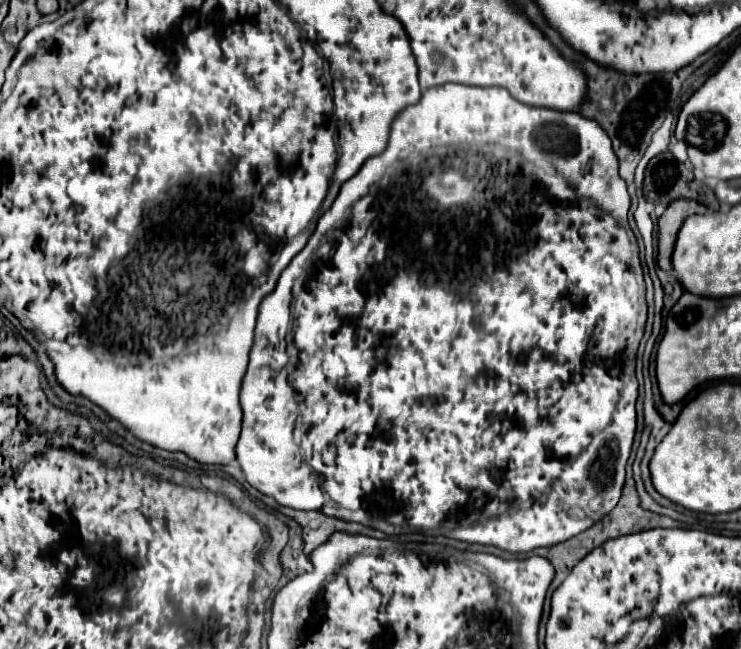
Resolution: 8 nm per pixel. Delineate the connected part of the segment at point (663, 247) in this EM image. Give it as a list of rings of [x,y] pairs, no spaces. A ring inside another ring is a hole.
[[[677,199],[673,201],[665,213],[659,217],[659,253],[657,263],[663,271],[671,271],[671,255],[677,241],[677,233],[683,225],[683,221],[693,213],[705,213],[707,207],[693,201],[693,199]]]

